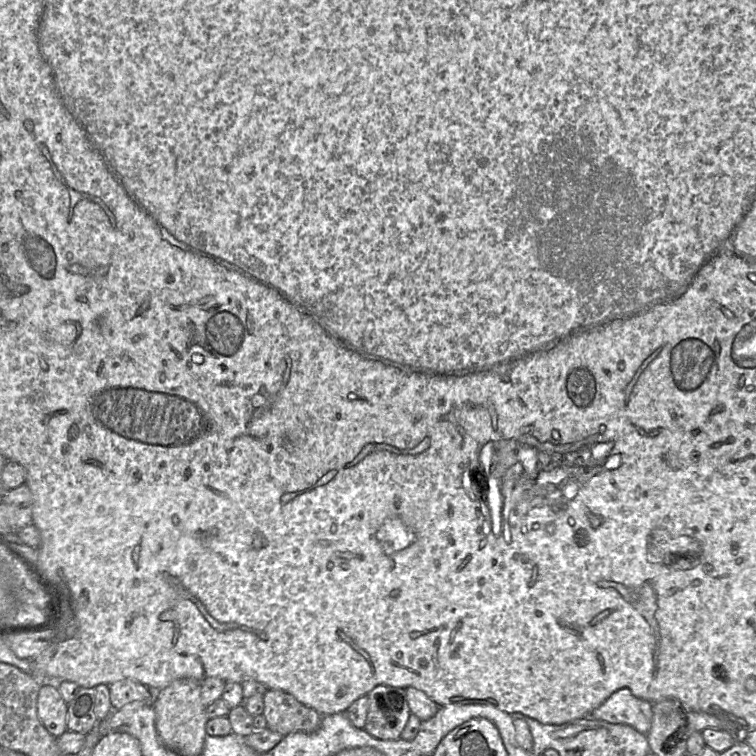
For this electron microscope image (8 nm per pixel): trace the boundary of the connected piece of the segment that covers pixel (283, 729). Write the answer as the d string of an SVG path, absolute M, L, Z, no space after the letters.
M268 689L263 695L263 715L267 728L286 736L294 732L312 733L319 729L322 715L292 695L281 690Z

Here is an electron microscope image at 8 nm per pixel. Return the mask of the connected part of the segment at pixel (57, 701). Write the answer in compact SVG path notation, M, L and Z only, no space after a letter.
M42 683L37 698L37 714L46 730L58 738L67 729L67 703L57 683Z

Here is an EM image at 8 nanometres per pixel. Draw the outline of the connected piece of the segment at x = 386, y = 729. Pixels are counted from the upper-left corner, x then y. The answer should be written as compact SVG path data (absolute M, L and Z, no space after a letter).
M377 685L368 694L369 707L364 730L381 740L396 740L411 714L405 689Z

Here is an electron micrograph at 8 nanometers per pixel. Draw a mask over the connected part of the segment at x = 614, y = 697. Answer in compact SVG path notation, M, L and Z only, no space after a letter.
M629 688L615 691L590 717L614 724L627 724L647 735L651 728L652 703L636 697Z

